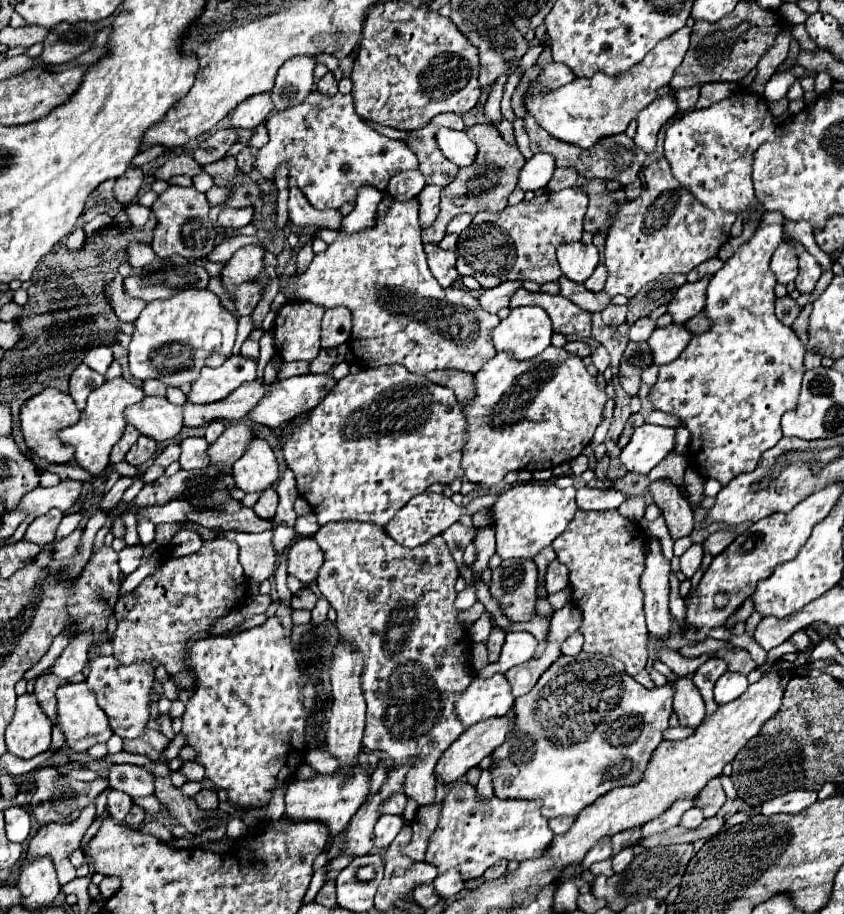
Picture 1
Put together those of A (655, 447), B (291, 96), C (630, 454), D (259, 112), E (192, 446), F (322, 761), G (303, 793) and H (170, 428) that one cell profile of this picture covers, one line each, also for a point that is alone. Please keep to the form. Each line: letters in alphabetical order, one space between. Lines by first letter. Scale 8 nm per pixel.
A C
B
D
E
F
G
H

